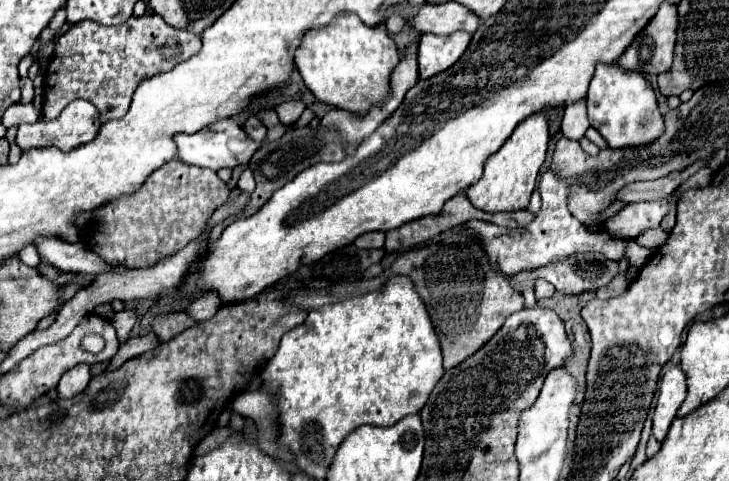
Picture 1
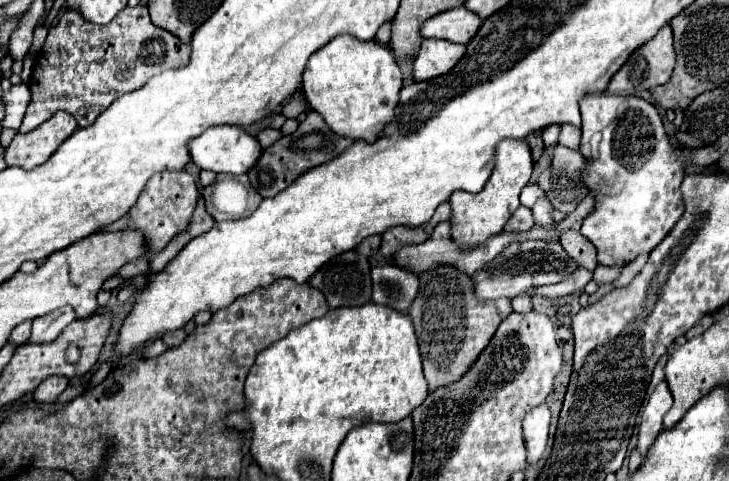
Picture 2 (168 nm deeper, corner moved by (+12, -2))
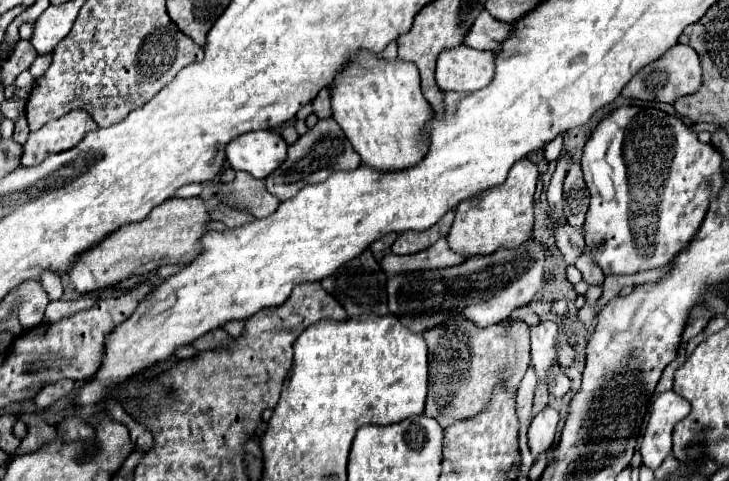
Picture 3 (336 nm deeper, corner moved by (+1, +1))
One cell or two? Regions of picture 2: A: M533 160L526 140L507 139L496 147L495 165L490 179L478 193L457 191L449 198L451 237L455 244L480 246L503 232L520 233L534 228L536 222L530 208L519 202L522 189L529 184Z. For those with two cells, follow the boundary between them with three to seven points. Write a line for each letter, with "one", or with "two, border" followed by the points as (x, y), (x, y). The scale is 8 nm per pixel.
A: two, border (520, 204), (503, 226), (503, 230)

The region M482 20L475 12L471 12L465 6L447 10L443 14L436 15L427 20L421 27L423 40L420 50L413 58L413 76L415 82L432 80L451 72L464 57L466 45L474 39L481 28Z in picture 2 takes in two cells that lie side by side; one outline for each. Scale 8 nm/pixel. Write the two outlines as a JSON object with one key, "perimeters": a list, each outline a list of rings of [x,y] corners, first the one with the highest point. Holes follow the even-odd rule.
{"perimeters":[[[[465,6],[447,10],[427,20],[421,27],[423,38],[444,39],[467,45],[481,28],[482,20]]],[[[425,38],[417,56],[413,58],[414,81],[432,80],[451,72],[465,52],[466,45],[444,39]]]]}

